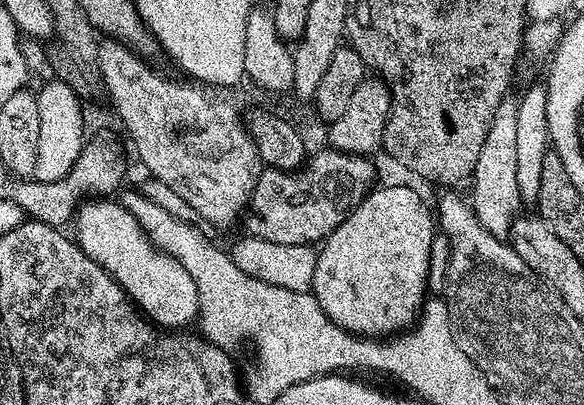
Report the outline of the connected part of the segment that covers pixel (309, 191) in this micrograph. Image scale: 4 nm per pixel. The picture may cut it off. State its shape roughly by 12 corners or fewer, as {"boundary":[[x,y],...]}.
{"boundary":[[323,146],[264,167],[247,236],[318,245],[371,191],[366,156]]}

